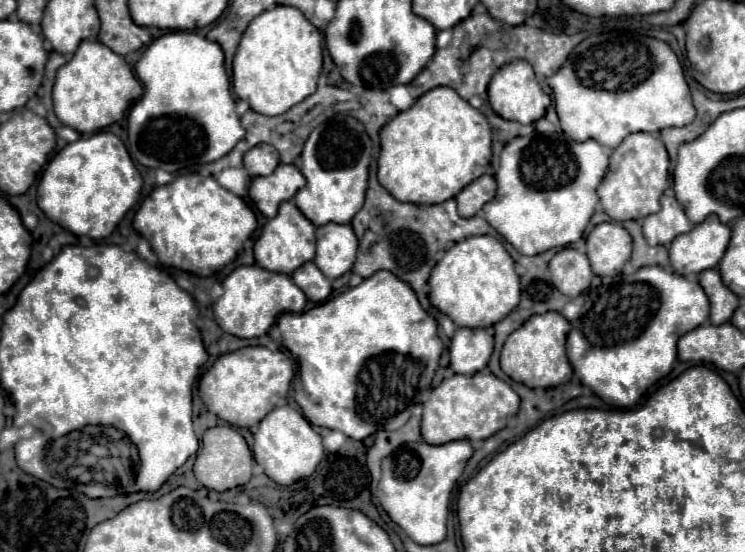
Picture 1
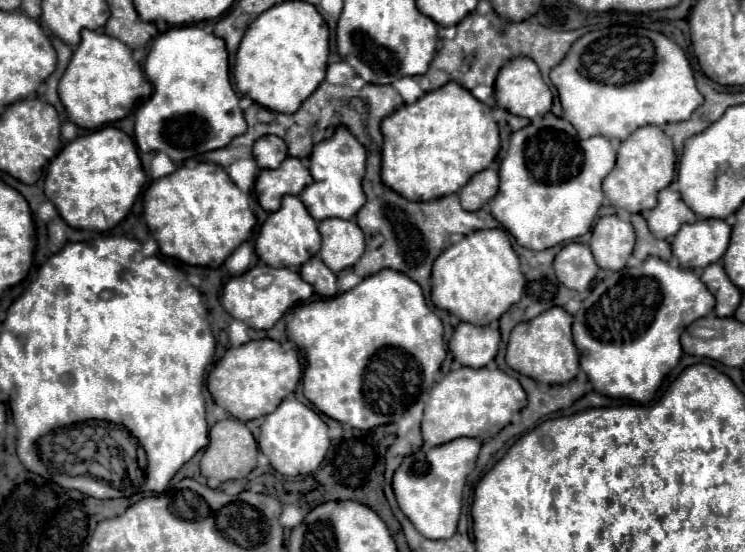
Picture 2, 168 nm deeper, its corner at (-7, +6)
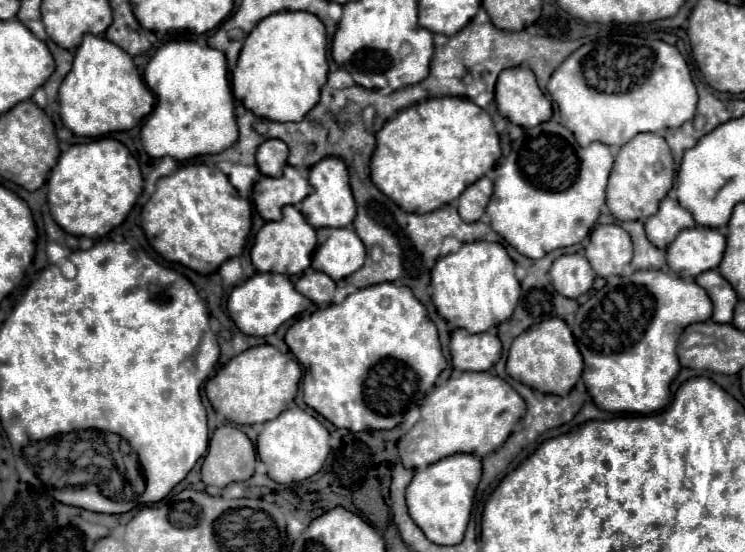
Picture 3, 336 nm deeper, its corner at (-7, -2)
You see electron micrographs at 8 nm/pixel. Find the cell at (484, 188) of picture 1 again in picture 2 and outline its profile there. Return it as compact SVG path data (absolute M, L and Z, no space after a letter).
M491 166L473 176L473 180L469 180L469 184L465 184L465 188L459 190L461 206L469 212L481 210L485 202L497 194L497 188L499 188L499 176L497 170Z

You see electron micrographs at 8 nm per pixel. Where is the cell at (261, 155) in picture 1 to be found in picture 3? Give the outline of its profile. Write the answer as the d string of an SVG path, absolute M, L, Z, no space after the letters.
M267 140L257 150L257 168L265 176L281 176L287 164L289 148L283 140Z

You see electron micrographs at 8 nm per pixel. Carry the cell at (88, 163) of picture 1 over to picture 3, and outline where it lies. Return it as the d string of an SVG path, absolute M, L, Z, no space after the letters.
M99 138L73 144L63 152L47 180L47 202L55 222L73 236L103 238L117 228L143 190L143 176L137 160L115 138Z

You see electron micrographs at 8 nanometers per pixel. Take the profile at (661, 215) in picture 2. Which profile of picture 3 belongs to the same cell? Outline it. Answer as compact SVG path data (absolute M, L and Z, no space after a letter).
M663 198L659 204L659 212L647 218L645 232L647 232L647 238L657 248L665 250L681 230L693 228L693 226L695 226L693 216L685 212L685 208L681 208L677 200Z

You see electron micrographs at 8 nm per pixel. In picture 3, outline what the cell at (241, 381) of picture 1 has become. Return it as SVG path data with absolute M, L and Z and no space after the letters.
M271 344L253 346L239 356L231 358L213 378L205 384L205 394L211 406L235 424L257 424L277 418L287 404L293 402L301 380L299 362L281 354Z

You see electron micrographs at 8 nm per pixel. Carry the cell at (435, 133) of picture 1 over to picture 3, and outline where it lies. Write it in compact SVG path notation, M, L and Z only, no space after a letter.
M457 96L429 98L401 110L395 118L387 120L377 132L377 146L371 156L371 182L401 210L427 214L443 204L453 202L459 194L481 176L485 176L501 156L499 136L493 128L491 116L475 102Z

